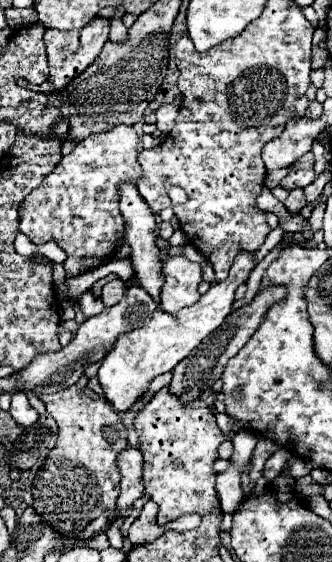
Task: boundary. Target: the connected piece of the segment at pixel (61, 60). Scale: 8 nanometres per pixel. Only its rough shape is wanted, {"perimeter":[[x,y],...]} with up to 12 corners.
{"perimeter":[[110,24],[46,30],[50,74],[34,92],[60,92],[98,58]]}

